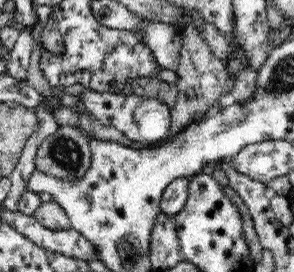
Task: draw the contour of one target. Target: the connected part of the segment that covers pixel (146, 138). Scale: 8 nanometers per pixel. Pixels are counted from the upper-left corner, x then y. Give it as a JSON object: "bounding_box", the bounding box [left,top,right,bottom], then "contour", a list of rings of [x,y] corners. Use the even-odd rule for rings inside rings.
{"bounding_box":[81,89,171,146],"contour":[[[87,89],[81,96],[85,110],[92,112],[106,127],[115,126],[127,140],[152,146],[163,143],[171,134],[171,110],[163,100],[145,98],[124,92],[94,92]]]}

